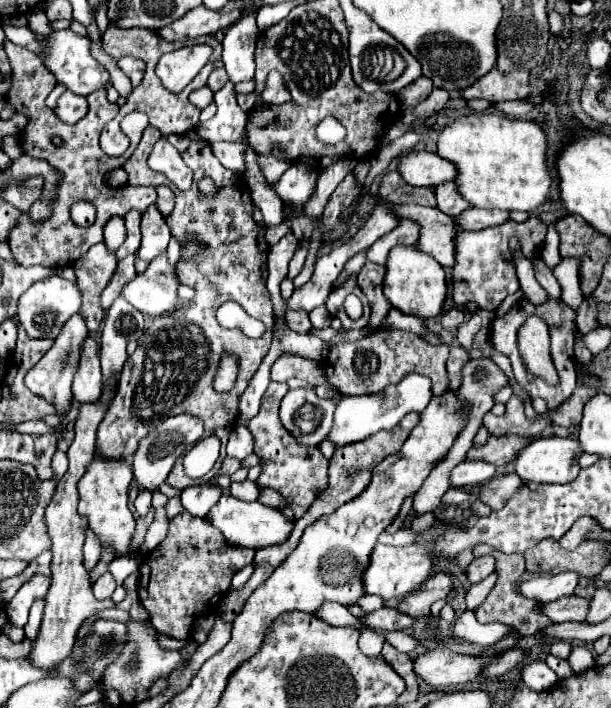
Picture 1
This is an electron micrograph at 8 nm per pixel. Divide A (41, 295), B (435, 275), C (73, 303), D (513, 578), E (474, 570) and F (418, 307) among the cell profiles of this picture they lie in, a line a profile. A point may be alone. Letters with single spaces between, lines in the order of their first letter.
A C
B F
D
E

